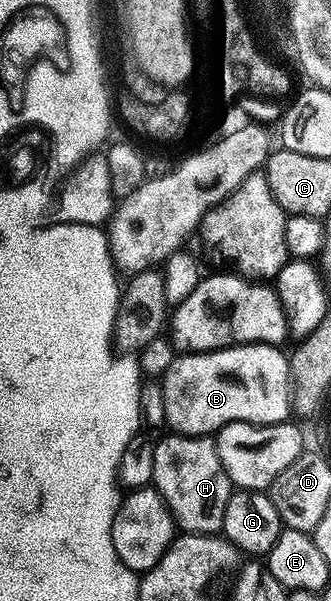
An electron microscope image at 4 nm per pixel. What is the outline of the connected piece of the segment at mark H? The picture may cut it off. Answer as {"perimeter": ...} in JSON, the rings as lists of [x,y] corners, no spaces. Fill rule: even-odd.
{"perimeter":[[[167,433],[168,435],[164,436],[162,440],[155,442],[154,446],[154,457],[155,457],[155,465],[154,465],[154,476],[152,480],[152,486],[155,491],[158,492],[159,495],[162,496],[162,500],[166,502],[166,508],[170,511],[170,516],[174,519],[175,524],[183,532],[193,533],[195,535],[217,535],[221,532],[222,526],[224,525],[224,509],[228,506],[228,497],[232,493],[232,484],[230,478],[228,477],[228,473],[224,469],[224,465],[220,461],[220,457],[218,456],[218,449],[215,443],[215,440],[210,437],[203,436],[188,436],[188,435],[179,435],[175,433]]]}

